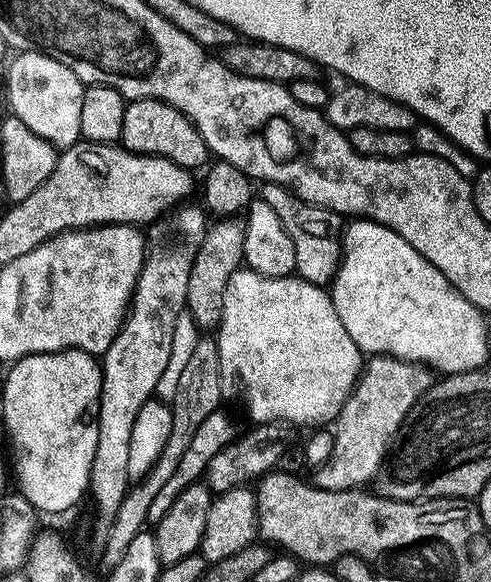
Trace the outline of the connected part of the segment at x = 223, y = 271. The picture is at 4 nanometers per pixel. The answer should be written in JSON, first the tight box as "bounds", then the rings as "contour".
{"bounds":[186,220,245,332],"contour":[[[221,220],[208,227],[205,243],[199,249],[194,271],[191,272],[186,300],[187,312],[195,320],[198,331],[213,332],[221,325],[227,284],[231,284],[231,276],[245,266],[245,225],[241,220]]]}

